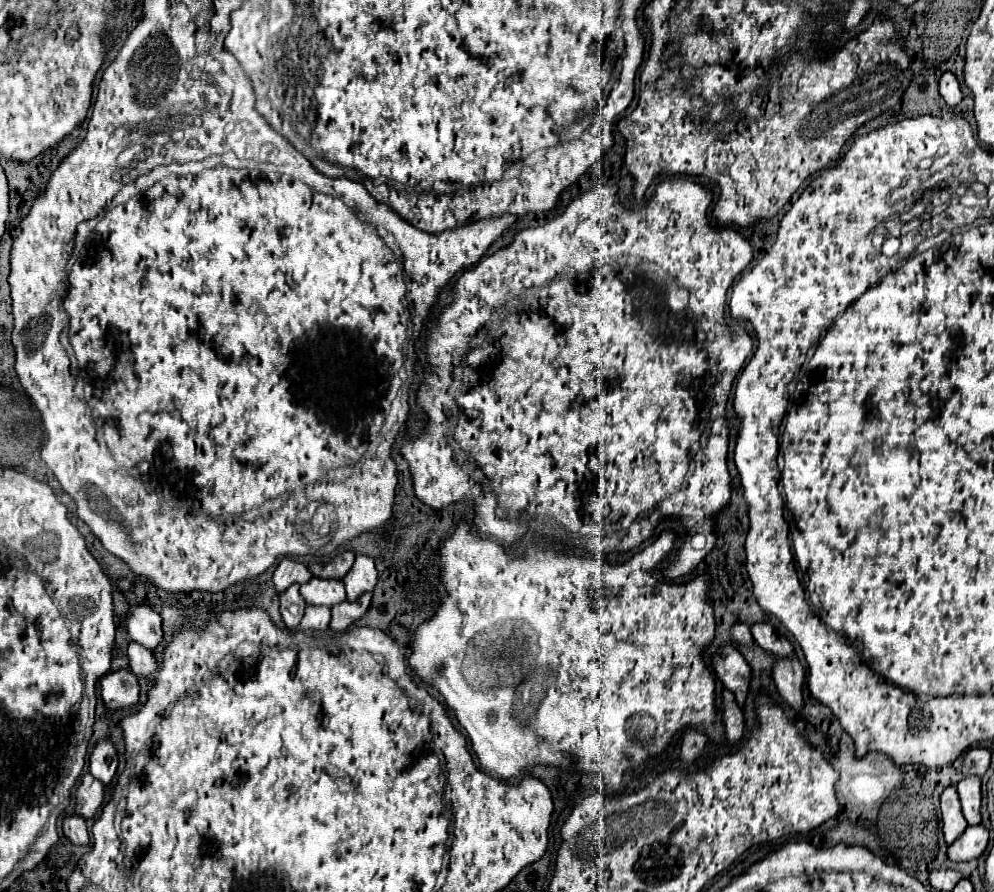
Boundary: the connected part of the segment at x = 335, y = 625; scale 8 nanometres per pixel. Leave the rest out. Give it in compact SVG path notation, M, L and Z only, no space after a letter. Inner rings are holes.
M362 594L358 602L340 602L338 606L332 606L332 620L330 628L332 630L346 630L354 620L358 620L368 608L370 608L370 598L372 594Z

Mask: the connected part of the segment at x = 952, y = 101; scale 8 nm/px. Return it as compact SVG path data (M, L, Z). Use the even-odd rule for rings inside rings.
M946 72L942 74L940 78L940 96L946 100L948 106L956 106L960 100L962 100L962 90L960 90L960 84L956 80L956 76L952 72Z

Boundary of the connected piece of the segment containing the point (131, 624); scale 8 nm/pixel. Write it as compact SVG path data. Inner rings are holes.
M138 604L128 610L124 622L132 640L154 650L162 640L162 618L146 604Z

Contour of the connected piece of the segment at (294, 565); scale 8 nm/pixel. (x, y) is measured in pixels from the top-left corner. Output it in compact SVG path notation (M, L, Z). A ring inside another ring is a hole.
M284 558L280 560L280 564L276 566L274 570L274 586L276 586L276 592L284 592L290 584L298 582L298 584L304 584L312 578L310 570L302 564L302 562L296 562L292 558Z

